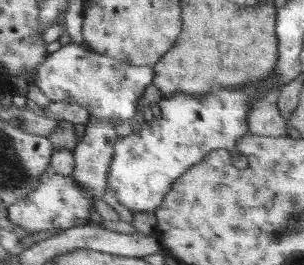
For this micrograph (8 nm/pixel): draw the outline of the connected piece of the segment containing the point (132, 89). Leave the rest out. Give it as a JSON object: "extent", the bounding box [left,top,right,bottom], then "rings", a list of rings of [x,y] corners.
{"extent":[34,43,154,125],"rings":[[[70,43],[52,54],[45,54],[36,69],[34,83],[51,101],[76,103],[94,118],[116,125],[138,112],[138,100],[146,86],[153,84],[153,78],[154,69],[150,65],[132,65]]]}

